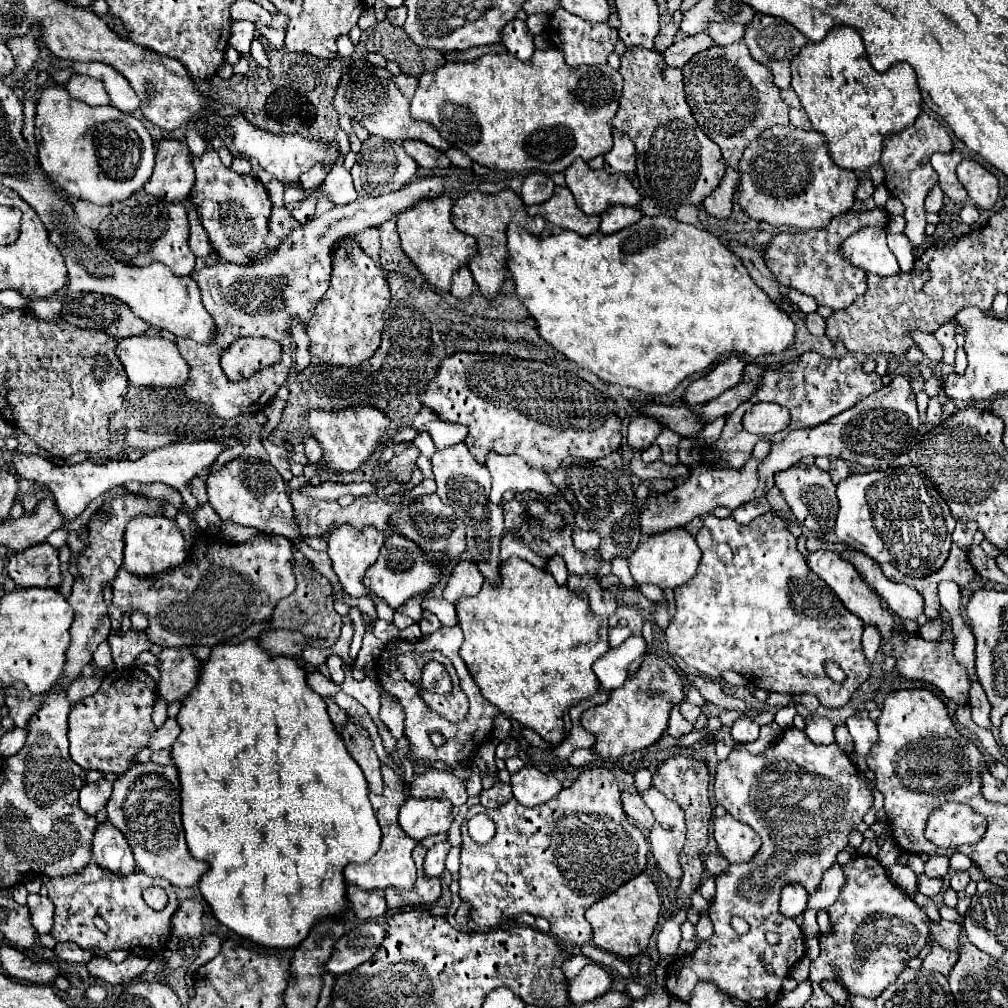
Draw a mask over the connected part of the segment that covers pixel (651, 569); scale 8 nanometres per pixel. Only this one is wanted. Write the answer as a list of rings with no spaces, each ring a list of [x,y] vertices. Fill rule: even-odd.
[[[680,527],[680,529],[664,531],[660,535],[650,535],[632,553],[632,557],[628,559],[628,565],[630,565],[632,577],[638,585],[654,583],[660,589],[668,589],[668,587],[674,589],[678,585],[684,585],[686,581],[690,581],[696,575],[700,557],[702,557],[702,553],[700,553],[700,547],[696,545],[694,537],[686,529]]]

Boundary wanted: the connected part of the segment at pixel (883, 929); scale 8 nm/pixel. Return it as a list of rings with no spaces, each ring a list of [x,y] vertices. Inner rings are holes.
[[[852,857],[844,865],[844,875],[848,875],[844,891],[828,907],[832,931],[820,935],[820,955],[810,963],[810,981],[830,979],[846,987],[850,995],[876,999],[928,943],[928,917],[904,889],[890,881],[886,869],[874,857]]]

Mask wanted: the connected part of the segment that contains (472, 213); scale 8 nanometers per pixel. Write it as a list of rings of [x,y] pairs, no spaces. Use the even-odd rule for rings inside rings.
[[[510,189],[500,191],[496,195],[484,195],[480,191],[470,191],[464,197],[456,199],[454,209],[452,209],[452,223],[456,225],[456,229],[464,231],[466,235],[476,237],[478,251],[476,251],[476,255],[472,255],[472,259],[468,259],[468,269],[472,271],[474,281],[478,283],[480,291],[488,299],[492,299],[492,295],[498,293],[498,289],[506,277],[506,257],[504,257],[506,255],[506,235],[504,233],[506,233],[506,225],[510,221],[514,221],[522,227],[528,227],[528,231],[534,235],[542,233],[542,229],[544,229],[544,219],[530,217],[526,213],[522,199]]]

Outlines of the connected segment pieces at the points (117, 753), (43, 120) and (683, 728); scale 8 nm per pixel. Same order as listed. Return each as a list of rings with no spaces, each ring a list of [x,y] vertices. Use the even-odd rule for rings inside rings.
[[[138,665],[112,669],[104,677],[100,689],[76,703],[68,715],[70,757],[84,769],[122,775],[130,767],[132,755],[144,749],[156,731],[152,723],[152,707],[158,697],[156,681]]]
[[[46,85],[36,103],[36,147],[42,169],[72,199],[110,205],[140,191],[154,169],[154,145],[148,129],[116,107],[90,107],[70,99],[64,85]]]
[[[672,705],[672,709],[670,709],[670,717],[668,717],[668,735],[670,737],[674,737],[674,739],[678,739],[678,737],[682,737],[682,735],[686,735],[686,733],[690,733],[692,731],[692,723],[688,723],[682,715],[680,715],[680,707],[678,705]]]

